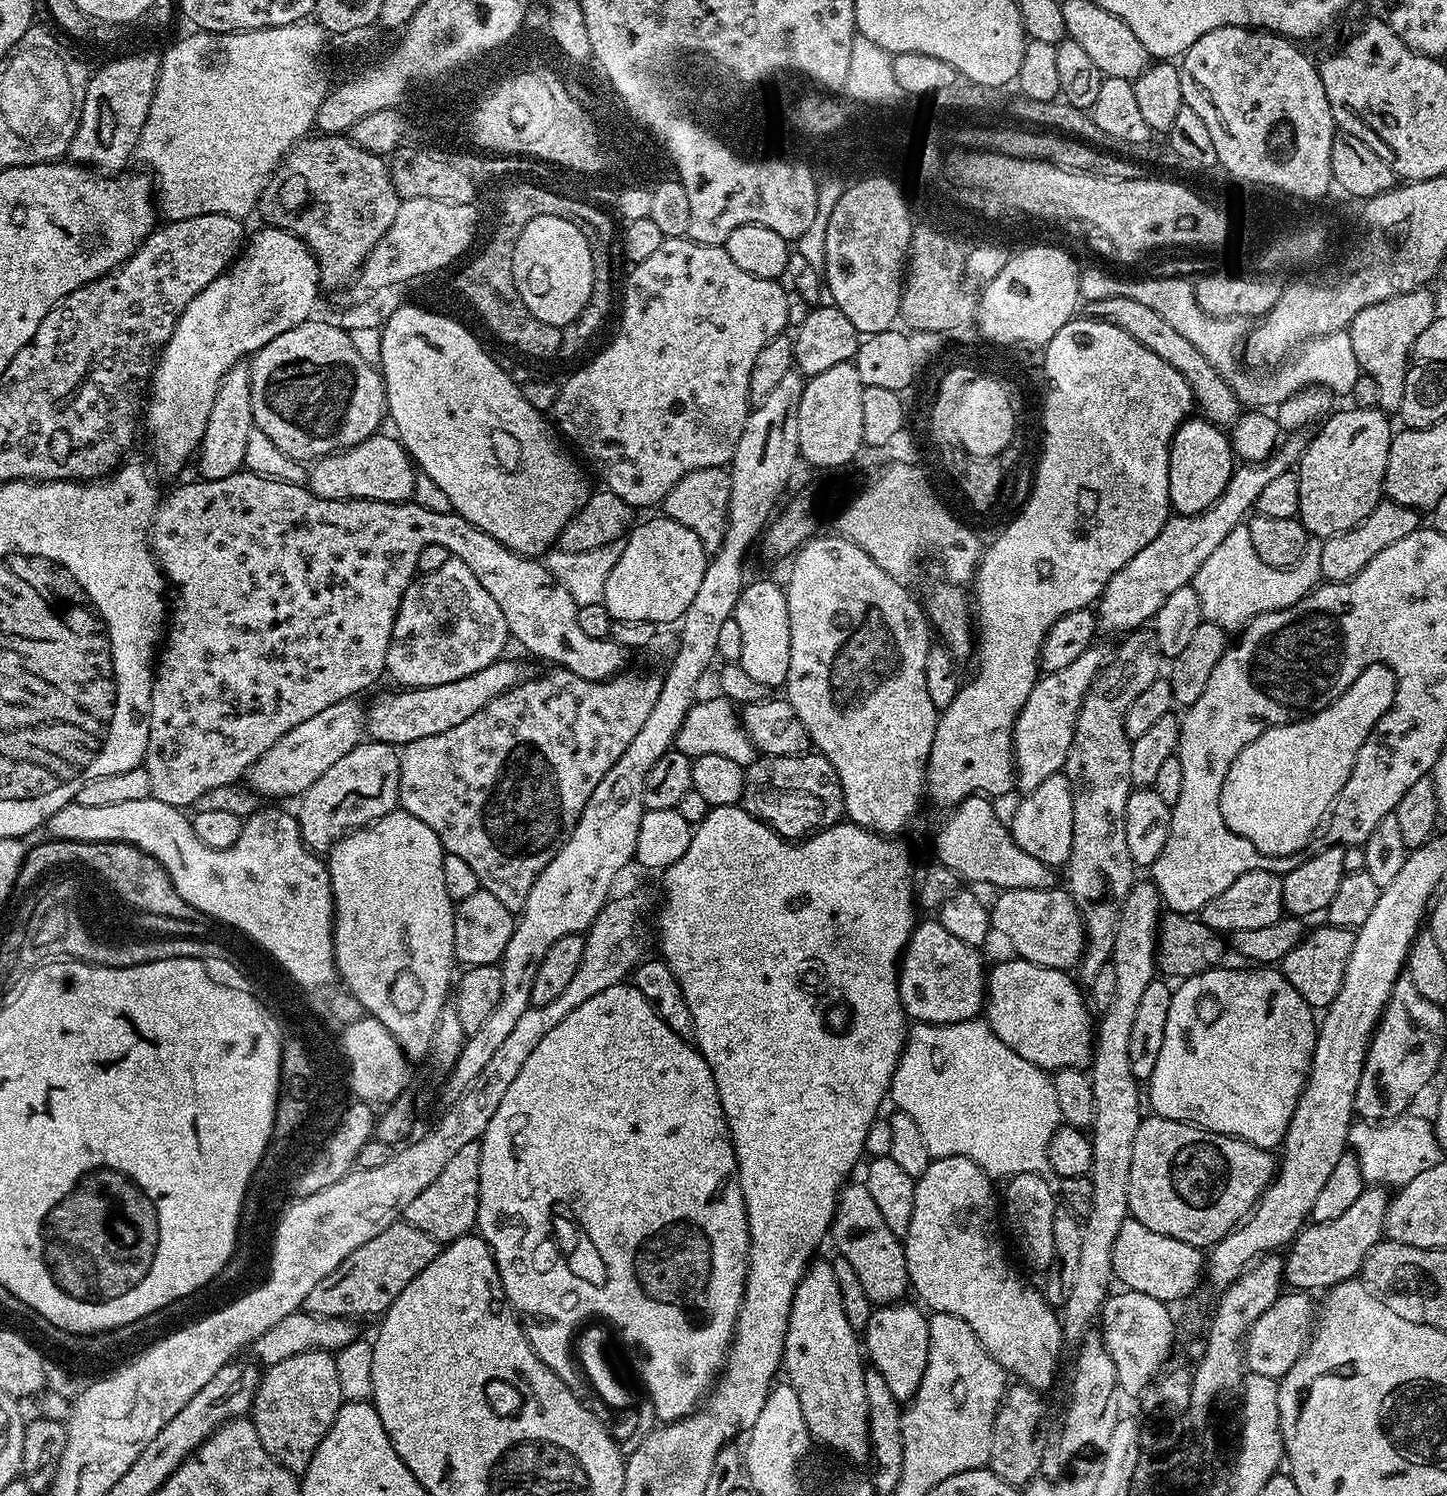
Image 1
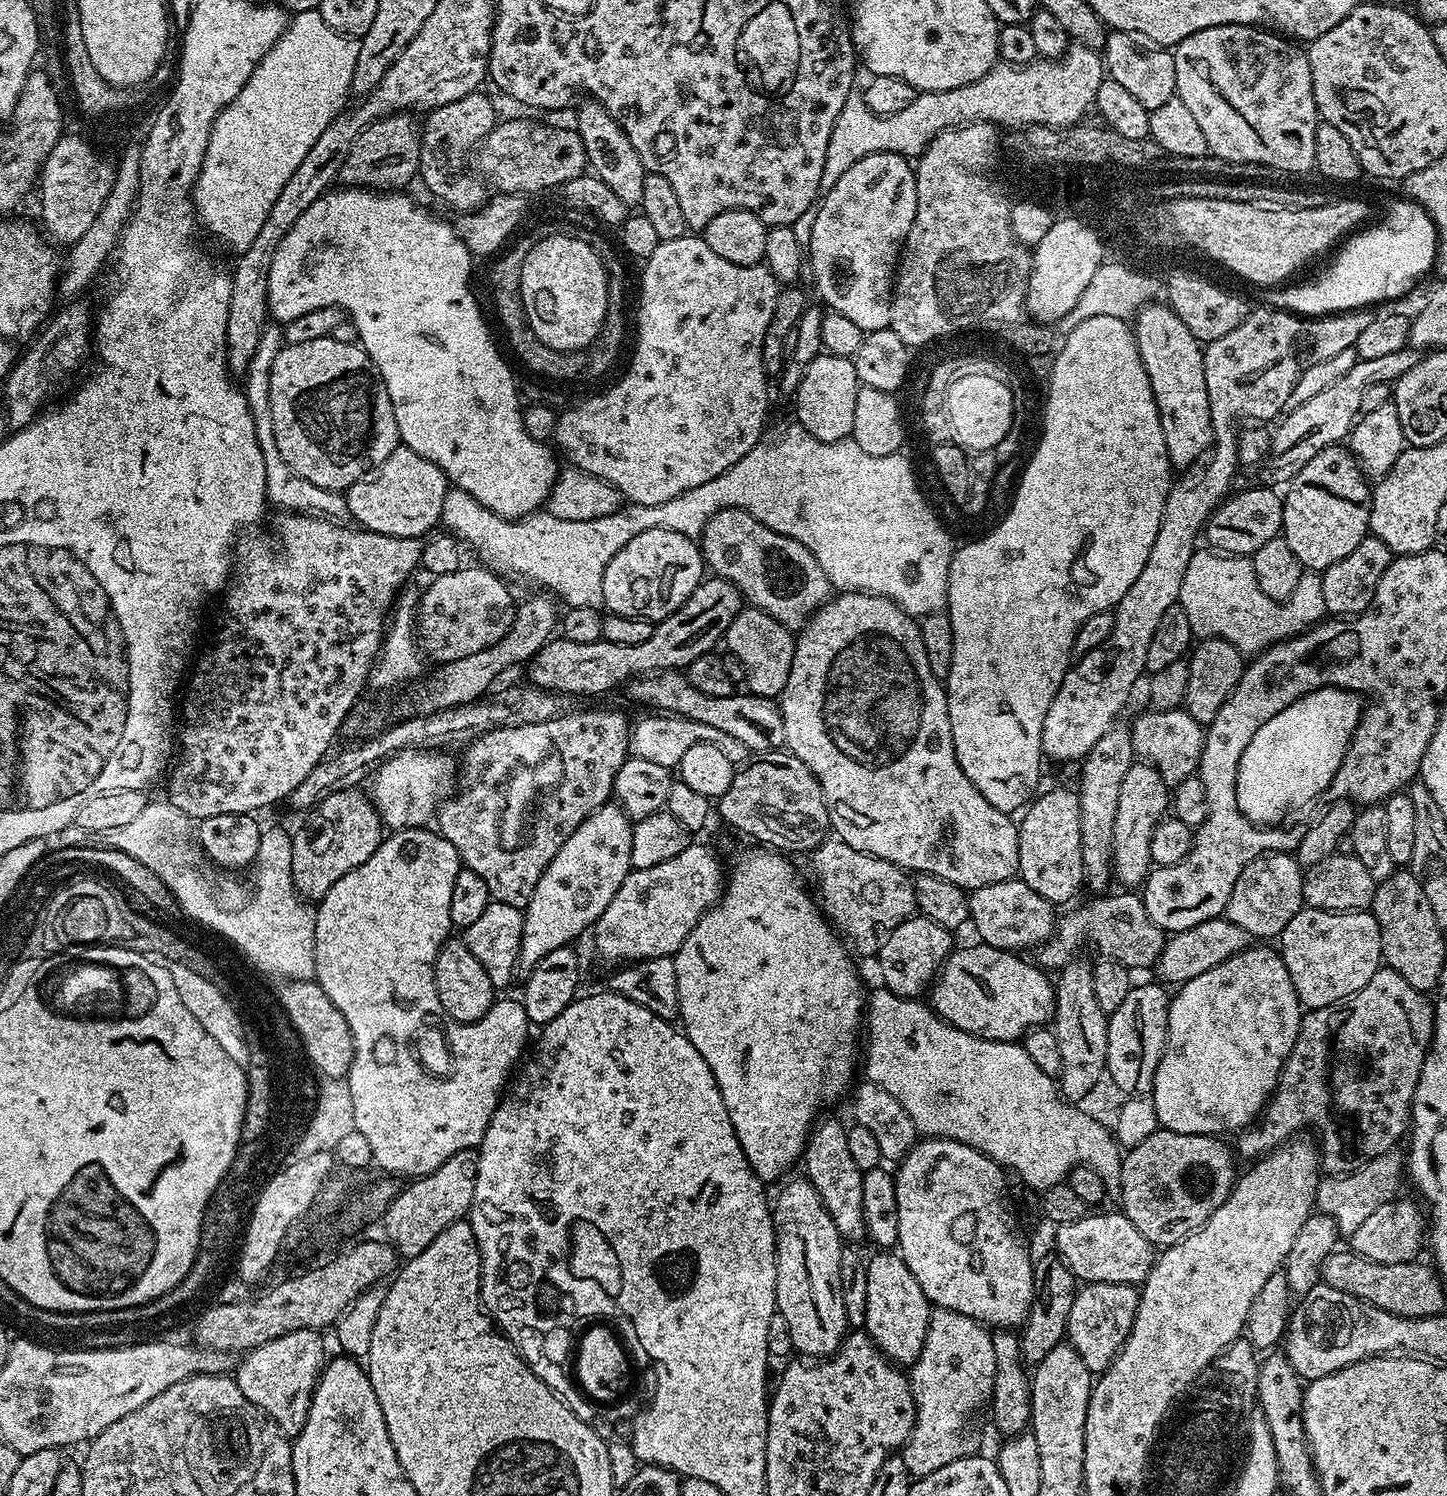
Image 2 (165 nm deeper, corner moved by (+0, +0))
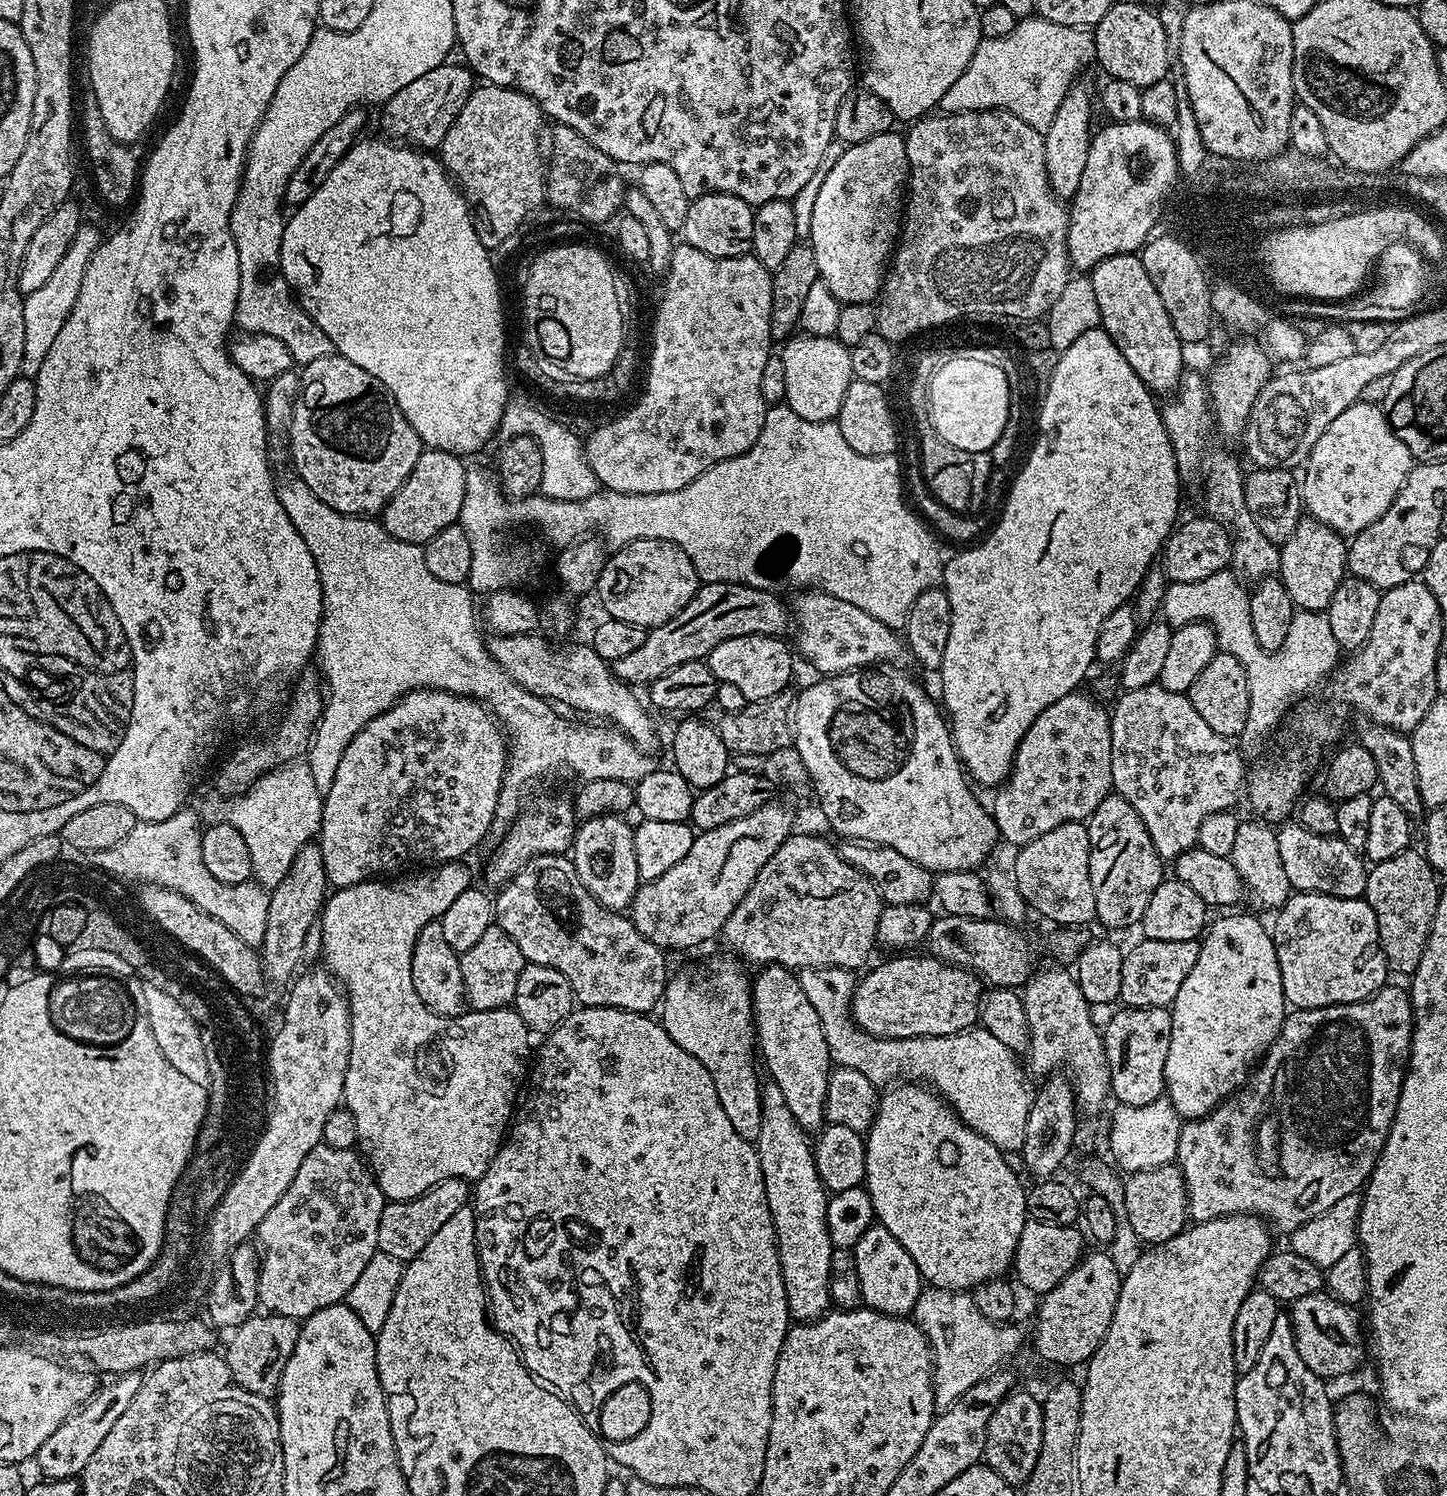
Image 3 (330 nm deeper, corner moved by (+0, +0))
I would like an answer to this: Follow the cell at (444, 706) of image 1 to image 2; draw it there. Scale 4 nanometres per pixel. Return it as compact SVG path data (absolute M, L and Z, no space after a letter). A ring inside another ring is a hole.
M705 578L692 591L690 598L686 598L681 608L674 610L674 614L670 614L653 627L646 642L638 642L638 646L618 646L618 642L603 638L594 642L552 638L537 652L532 653L531 660L527 661L527 679L537 688L571 694L577 698L600 696L620 683L623 685L633 674L687 669L688 664L694 662L694 658L713 651L717 647L715 644L725 639L730 622L734 622L741 607L740 591L729 580Z

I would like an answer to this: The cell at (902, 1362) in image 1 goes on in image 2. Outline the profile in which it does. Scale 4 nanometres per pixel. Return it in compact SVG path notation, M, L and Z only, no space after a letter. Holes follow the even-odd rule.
M880 1250L877 1256L866 1264L866 1318L863 1331L875 1342L880 1353L897 1366L911 1366L922 1354L922 1346L926 1342L926 1330L930 1326L930 1318L934 1311L928 1303L926 1294L922 1294L922 1286L918 1286L918 1278L910 1274L910 1266L892 1250Z

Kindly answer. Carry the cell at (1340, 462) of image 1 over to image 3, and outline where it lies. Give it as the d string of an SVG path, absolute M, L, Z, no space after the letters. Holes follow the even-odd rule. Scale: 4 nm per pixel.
M1311 518L1301 519L1300 525L1286 538L1280 549L1280 571L1278 579L1286 586L1293 605L1305 612L1324 612L1334 598L1334 590L1346 575L1348 549L1345 537Z

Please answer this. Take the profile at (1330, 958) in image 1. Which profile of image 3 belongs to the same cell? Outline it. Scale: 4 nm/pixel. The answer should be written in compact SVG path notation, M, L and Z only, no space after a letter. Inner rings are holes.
M1296 892L1275 913L1276 921L1270 924L1270 935L1282 974L1284 999L1293 1009L1325 1008L1335 1004L1349 1004L1373 996L1385 987L1390 969L1382 954L1378 938L1378 922L1374 910L1363 900L1334 898L1317 892Z

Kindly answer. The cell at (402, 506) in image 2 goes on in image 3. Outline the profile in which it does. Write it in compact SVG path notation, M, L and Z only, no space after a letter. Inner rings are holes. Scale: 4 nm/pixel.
M437 448L421 451L408 481L396 491L394 498L390 498L384 508L384 529L402 542L423 546L430 538L434 538L434 534L438 534L438 530L446 530L446 526L457 523L462 510L462 494L466 494L465 467L461 457L449 452Z

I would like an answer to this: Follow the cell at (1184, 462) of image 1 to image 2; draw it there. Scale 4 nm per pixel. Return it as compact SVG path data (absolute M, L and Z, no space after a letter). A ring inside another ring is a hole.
M1160 302L1143 307L1135 315L1134 331L1142 366L1146 366L1146 374L1150 378L1150 390L1154 390L1158 418L1162 422L1162 438L1166 438L1168 460L1173 469L1187 470L1212 446L1204 348L1201 341L1196 340L1190 330L1186 330L1186 322L1182 322L1178 314Z

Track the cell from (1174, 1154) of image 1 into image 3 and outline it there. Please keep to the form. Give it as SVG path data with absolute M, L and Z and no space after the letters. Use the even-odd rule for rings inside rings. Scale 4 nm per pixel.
M1175 1163L1133 1172L1123 1181L1122 1187L1130 1226L1134 1226L1134 1234L1138 1234L1145 1245L1166 1242L1183 1232L1189 1223L1186 1182Z

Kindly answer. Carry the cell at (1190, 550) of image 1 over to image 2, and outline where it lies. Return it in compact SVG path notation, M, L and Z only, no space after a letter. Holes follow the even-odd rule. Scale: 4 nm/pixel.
M1406 346L1402 350L1394 350L1394 354L1357 359L1356 365L1346 374L1342 374L1342 378L1330 382L1326 390L1321 390L1315 398L1302 402L1302 406L1291 409L1279 421L1281 424L1277 426L1276 432L1274 428L1271 433L1272 451L1266 457L1266 468L1272 471L1273 478L1281 482L1292 480L1298 470L1302 470L1302 466L1306 466L1306 462L1314 458L1314 454L1326 447L1347 441L1353 424L1361 415L1362 393L1375 384L1400 380L1402 374L1406 374L1406 370L1413 368L1421 358L1417 349Z

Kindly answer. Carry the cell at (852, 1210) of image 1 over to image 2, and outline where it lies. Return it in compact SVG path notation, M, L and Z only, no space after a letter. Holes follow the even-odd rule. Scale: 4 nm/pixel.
M821 1119L813 1127L802 1157L802 1165L806 1171L806 1179L812 1183L814 1190L822 1198L830 1218L834 1218L834 1226L841 1237L848 1242L864 1240L864 1215L862 1214L862 1178L864 1173L854 1162L850 1154L850 1146L846 1143L848 1133L845 1125L836 1120Z

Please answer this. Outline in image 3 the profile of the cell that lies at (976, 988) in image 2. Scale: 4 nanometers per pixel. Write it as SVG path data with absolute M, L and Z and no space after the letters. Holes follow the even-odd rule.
M916 954L893 955L896 956L893 960L877 968L869 967L863 973L865 976L859 977L850 1009L856 1025L878 1038L958 1036L967 1032L980 1019L980 977L966 968L943 964L927 954L912 955Z

